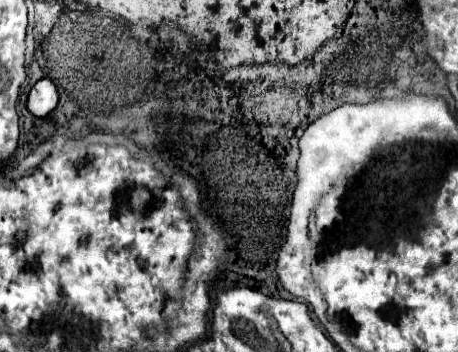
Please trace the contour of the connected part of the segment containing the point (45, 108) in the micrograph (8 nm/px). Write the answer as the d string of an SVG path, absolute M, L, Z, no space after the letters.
M38 80L30 94L28 94L28 110L36 118L44 118L48 112L52 112L59 101L59 93L55 84L51 80Z

